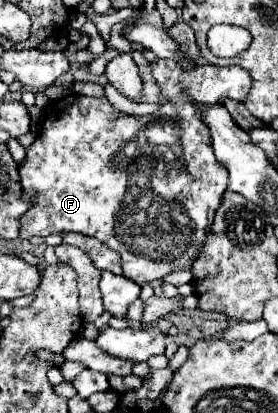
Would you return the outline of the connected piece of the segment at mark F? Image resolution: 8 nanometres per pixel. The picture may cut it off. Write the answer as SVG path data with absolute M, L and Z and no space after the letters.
M174 60L154 62L152 76L170 108L180 108L180 116L172 116L172 122L162 128L164 144L154 144L150 138L146 140L146 136L150 136L148 128L152 122L148 116L138 118L124 114L116 110L106 96L90 98L68 94L44 108L42 130L32 146L26 148L26 158L20 164L24 196L34 204L34 208L22 216L20 238L30 240L32 236L50 236L54 232L80 232L94 236L122 256L124 276L136 284L162 280L170 272L192 266L192 260L196 260L196 252L200 252L200 244L204 244L210 232L214 212L228 186L228 170L214 156L208 126L204 124L202 112L196 104L222 104L224 98L244 102L252 88L252 76L240 66L220 68L212 64L196 66L192 72L184 72L184 68L180 68Z

